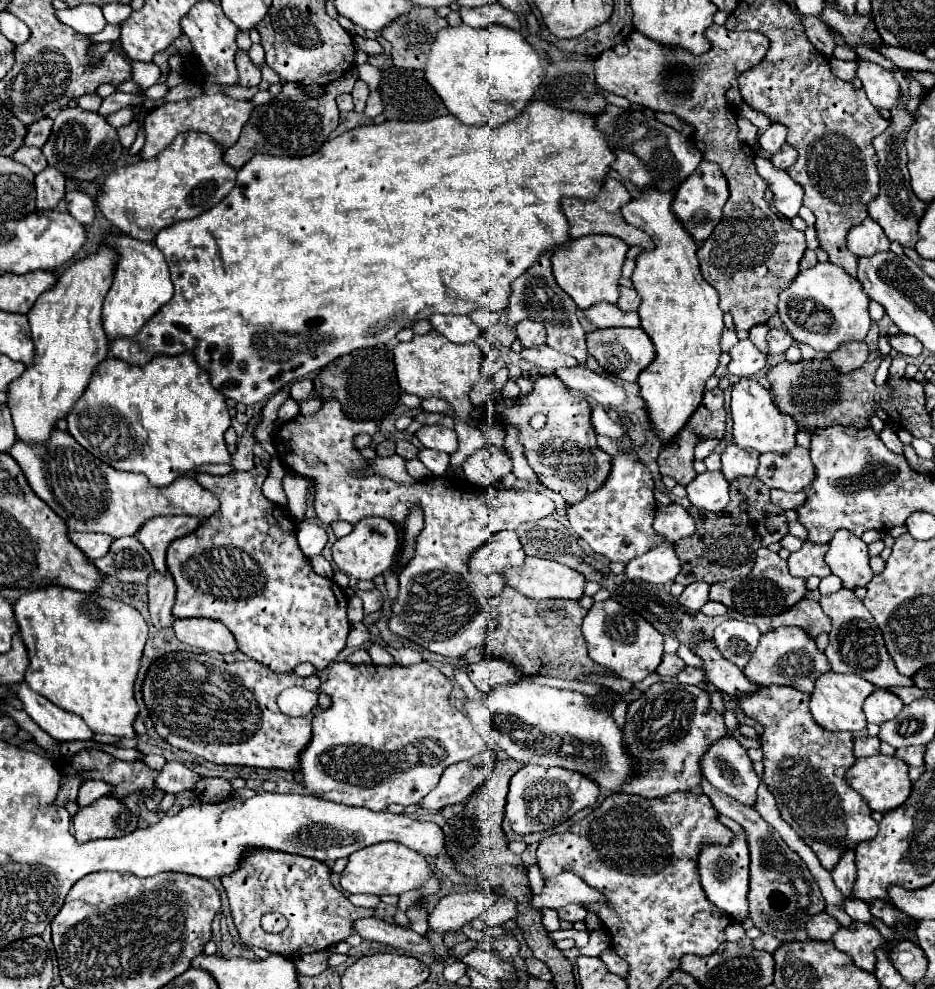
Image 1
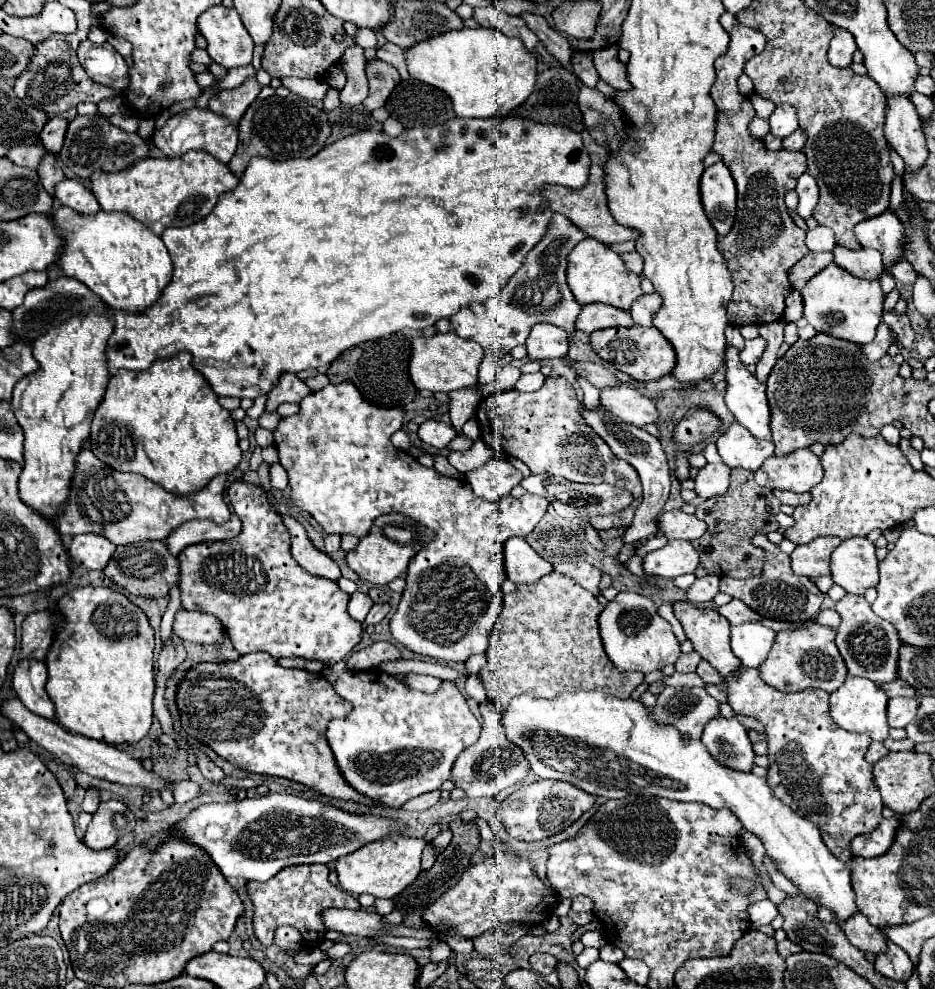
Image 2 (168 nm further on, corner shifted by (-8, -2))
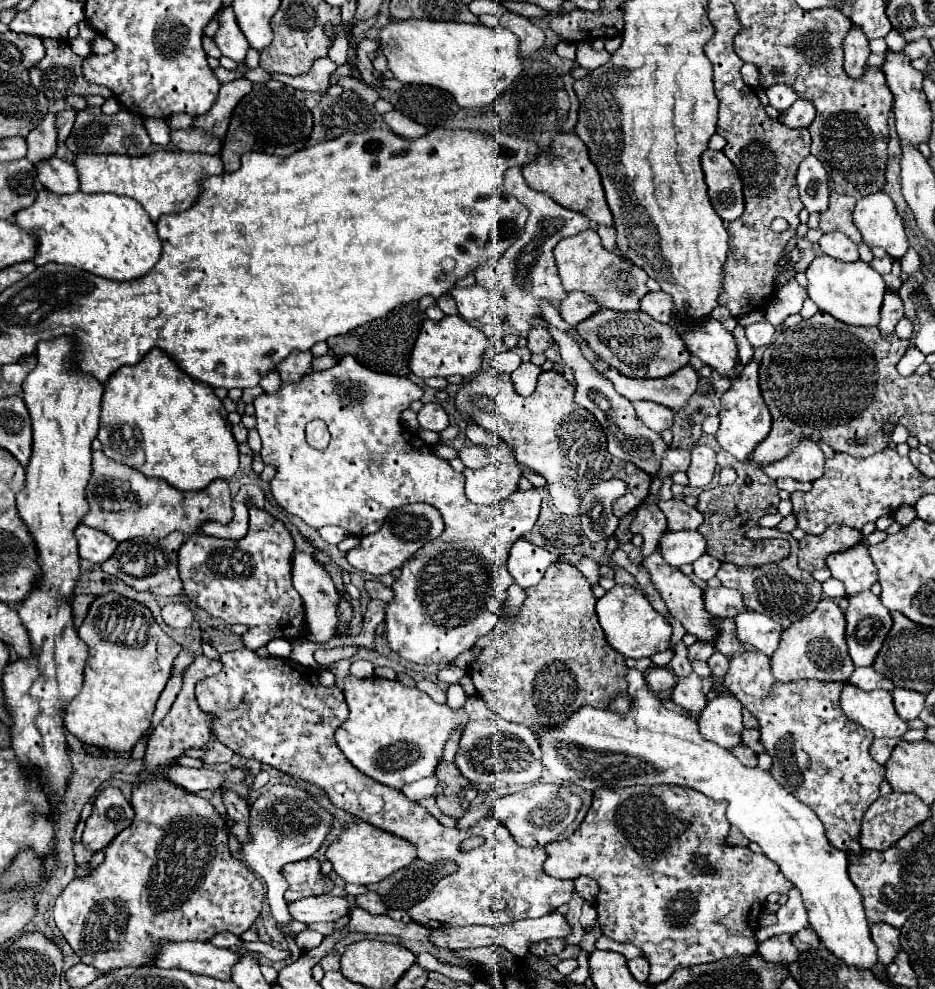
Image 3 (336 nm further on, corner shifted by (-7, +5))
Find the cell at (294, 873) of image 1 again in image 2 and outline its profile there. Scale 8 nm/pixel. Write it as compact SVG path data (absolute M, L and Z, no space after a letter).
M292 865L284 867L266 883L248 883L248 897L254 905L254 933L256 939L268 947L274 943L274 931L280 925L292 925L300 931L304 947L318 945L328 933L322 913L326 909L362 909L358 899L328 881L330 869L326 865Z

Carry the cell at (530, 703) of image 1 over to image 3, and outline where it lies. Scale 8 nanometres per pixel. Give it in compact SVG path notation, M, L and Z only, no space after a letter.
M631 668L625 676L629 682L627 692L633 698L631 712L625 714L625 718L615 712L601 712L591 706L584 706L557 728L549 728L549 730L539 726L535 728L535 734L539 736L539 744L543 746L543 766L555 778L577 784L587 790L625 788L635 784L649 784L649 786L679 784L679 786L699 790L713 800L719 800L719 798L727 800L729 802L727 820L733 826L737 826L749 840L757 842L763 854L769 860L779 864L783 876L789 878L799 888L803 896L803 904L809 914L809 926L815 930L821 944L831 954L841 958L847 966L855 966L859 970L871 970L879 962L877 946L871 940L871 930L869 930L869 922L865 920L861 896L847 874L847 854L843 850L833 848L827 842L825 828L815 816L815 812L803 802L799 802L793 794L787 794L787 790L783 790L769 772L761 768L747 768L729 750L723 750L721 746L705 740L699 734L697 720L693 720L691 716L683 716L679 712L667 710L663 702L659 702L655 694L647 690L645 678L639 670Z

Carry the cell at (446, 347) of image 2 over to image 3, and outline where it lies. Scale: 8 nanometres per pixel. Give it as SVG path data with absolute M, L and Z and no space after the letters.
M445 316L439 322L433 322L427 318L423 322L417 342L413 346L409 368L415 376L421 376L421 378L429 378L429 376L447 378L453 374L469 376L469 374L479 372L479 368L483 364L483 354L489 346L491 346L491 342L487 340L487 336L479 328L465 322L461 316Z

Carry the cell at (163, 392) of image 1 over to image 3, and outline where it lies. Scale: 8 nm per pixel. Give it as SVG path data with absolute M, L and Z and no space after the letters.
M155 348L135 366L121 366L105 382L97 440L111 460L163 478L177 490L203 490L217 478L229 480L239 468L237 442L221 410L211 386L187 376Z

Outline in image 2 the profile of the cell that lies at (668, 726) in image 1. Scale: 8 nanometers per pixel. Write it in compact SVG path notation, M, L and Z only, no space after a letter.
M666 687L650 715L658 725L672 725L688 741L698 741L706 723L720 715L720 703L702 687Z

